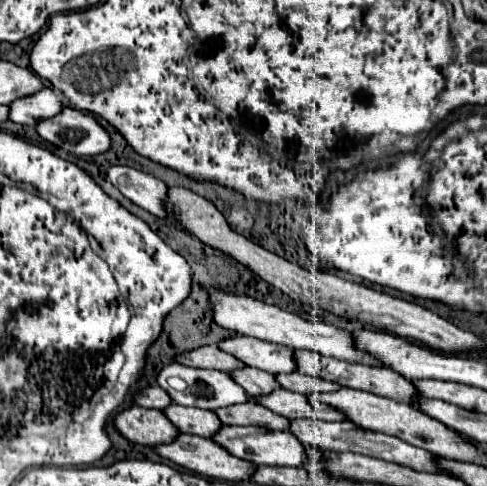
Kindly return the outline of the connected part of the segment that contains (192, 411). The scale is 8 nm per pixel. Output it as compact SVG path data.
M171 403L167 409L163 409L163 413L179 429L179 433L211 437L215 429L221 427L221 421L213 411L203 411L195 407L187 409L187 407L179 407Z

